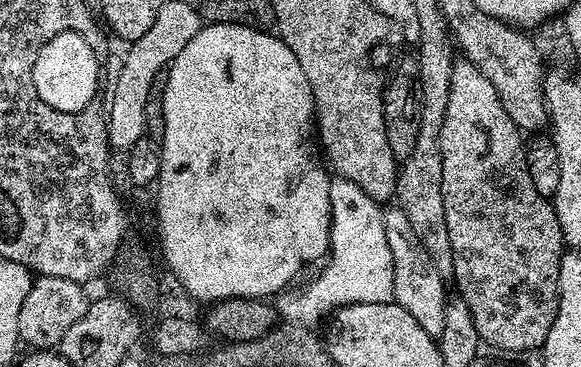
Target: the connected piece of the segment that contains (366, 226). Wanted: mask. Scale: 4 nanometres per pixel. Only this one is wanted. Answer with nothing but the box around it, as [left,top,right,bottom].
[273,178,395,325]

